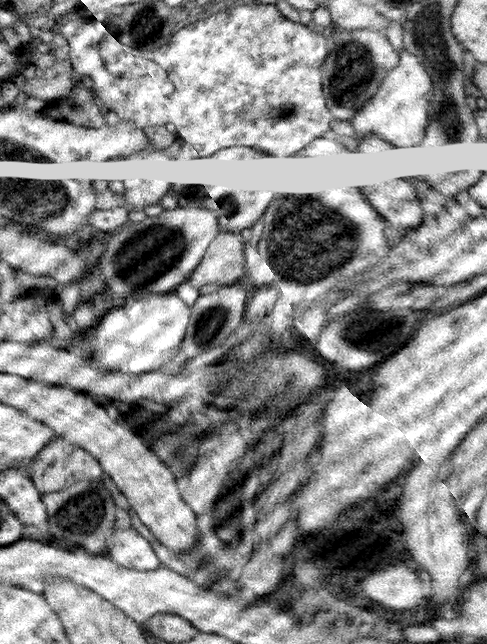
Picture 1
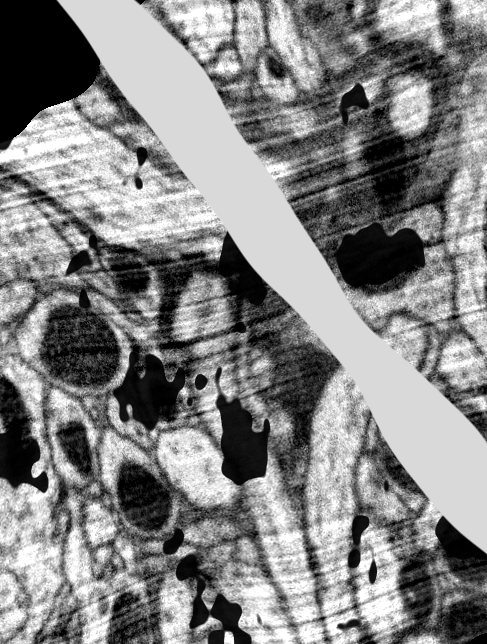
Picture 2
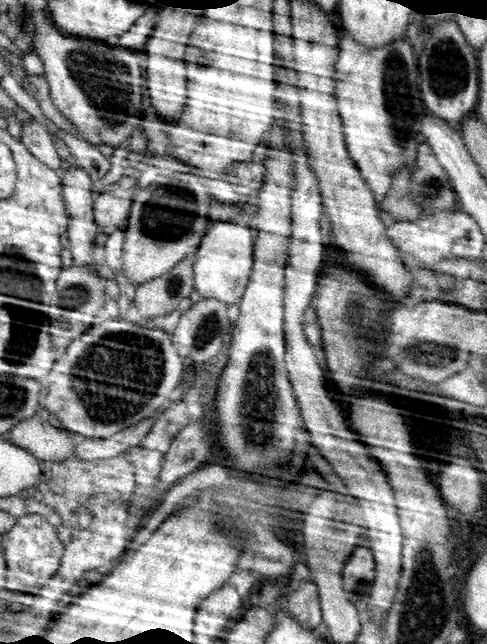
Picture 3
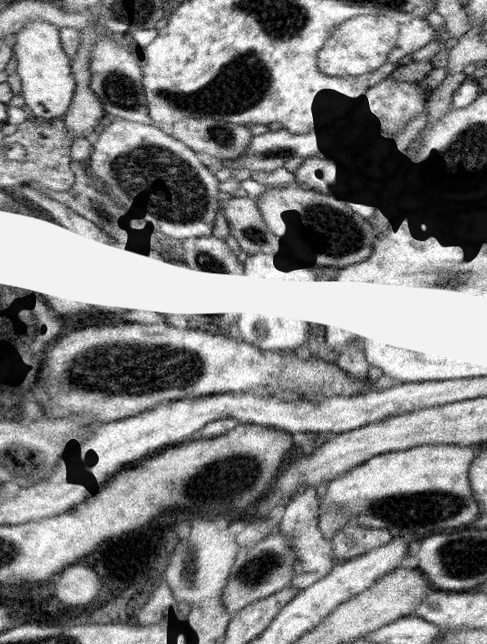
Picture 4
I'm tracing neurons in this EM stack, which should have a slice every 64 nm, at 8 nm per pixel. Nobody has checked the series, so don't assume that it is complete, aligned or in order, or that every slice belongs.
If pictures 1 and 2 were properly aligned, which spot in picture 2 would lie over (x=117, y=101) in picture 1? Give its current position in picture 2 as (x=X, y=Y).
(x=45, y=593)

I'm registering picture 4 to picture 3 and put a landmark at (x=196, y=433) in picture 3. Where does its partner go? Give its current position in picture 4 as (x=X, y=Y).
(x=95, y=310)

